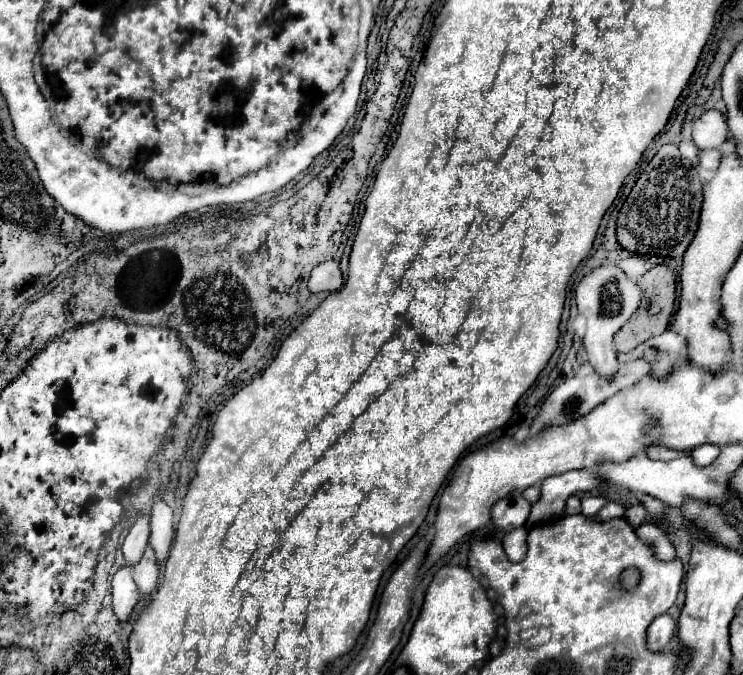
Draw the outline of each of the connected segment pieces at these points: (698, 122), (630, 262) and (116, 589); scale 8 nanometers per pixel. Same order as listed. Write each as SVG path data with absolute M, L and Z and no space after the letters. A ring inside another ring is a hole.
M703 110L697 112L691 120L691 136L699 150L719 148L723 136L727 136L727 120L719 110Z
M631 255L626 259L620 260L617 262L617 266L628 277L641 276L648 269L645 257L640 257L639 255Z
M121 566L113 576L113 614L119 622L129 622L133 608L139 602L139 592L133 582L133 570L129 566Z

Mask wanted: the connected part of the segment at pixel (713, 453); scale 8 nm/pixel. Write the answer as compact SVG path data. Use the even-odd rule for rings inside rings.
M703 444L703 446L697 446L691 450L691 460L697 464L697 466L707 466L711 464L717 456L719 456L719 446L717 444Z

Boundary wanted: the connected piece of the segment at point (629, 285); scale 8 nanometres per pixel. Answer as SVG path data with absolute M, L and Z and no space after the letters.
M615 266L595 268L591 274L587 274L579 282L579 286L575 290L579 314L585 314L585 318L587 318L585 348L589 352L589 362L591 362L593 370L605 380L611 380L617 374L617 368L619 368L617 354L613 352L613 334L607 334L607 332L617 332L633 316L633 312L639 308L641 296L643 296L643 292L635 284L635 280L627 278Z

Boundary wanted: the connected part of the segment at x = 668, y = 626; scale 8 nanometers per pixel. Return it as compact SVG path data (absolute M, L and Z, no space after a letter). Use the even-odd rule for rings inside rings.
M661 614L651 622L647 630L647 644L651 650L663 650L665 644L673 638L677 622L669 614Z

